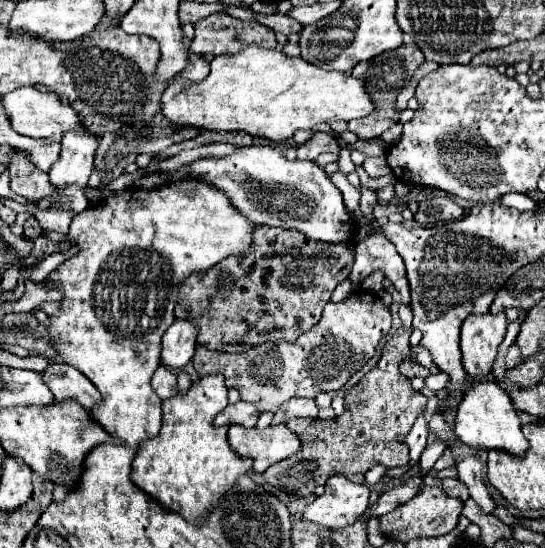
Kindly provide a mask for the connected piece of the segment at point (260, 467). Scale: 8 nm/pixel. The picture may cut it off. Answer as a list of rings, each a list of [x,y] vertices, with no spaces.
[[[230,425],[228,441],[236,453],[254,459],[256,473],[264,473],[268,467],[298,453],[300,449],[300,439],[286,425],[266,429]]]

